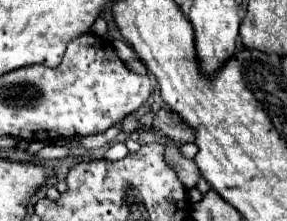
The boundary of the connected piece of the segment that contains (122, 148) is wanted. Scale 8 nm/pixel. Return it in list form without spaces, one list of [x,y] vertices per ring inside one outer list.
[[[120,141],[120,143],[114,143],[106,153],[104,153],[104,157],[106,159],[110,159],[110,161],[116,161],[116,159],[124,159],[128,155],[128,147]]]

